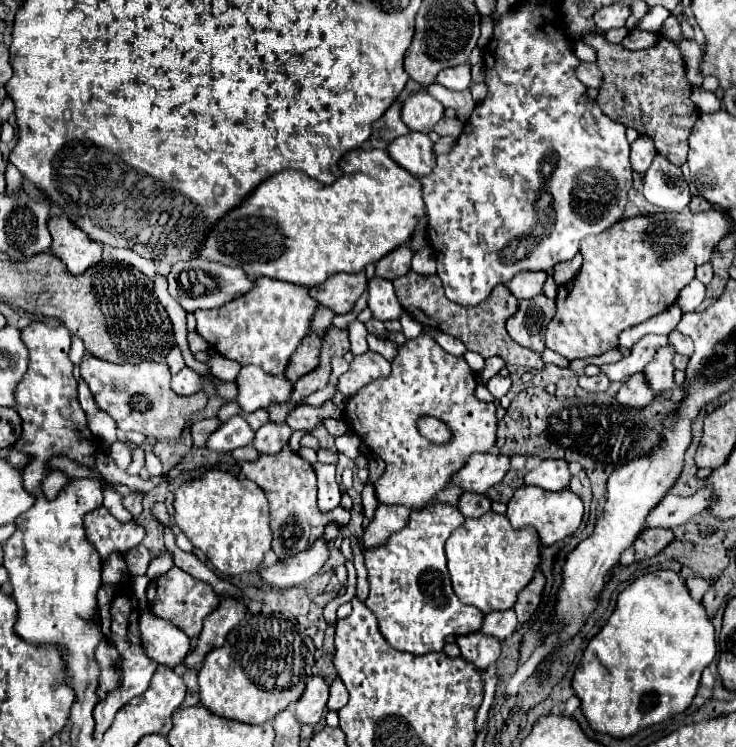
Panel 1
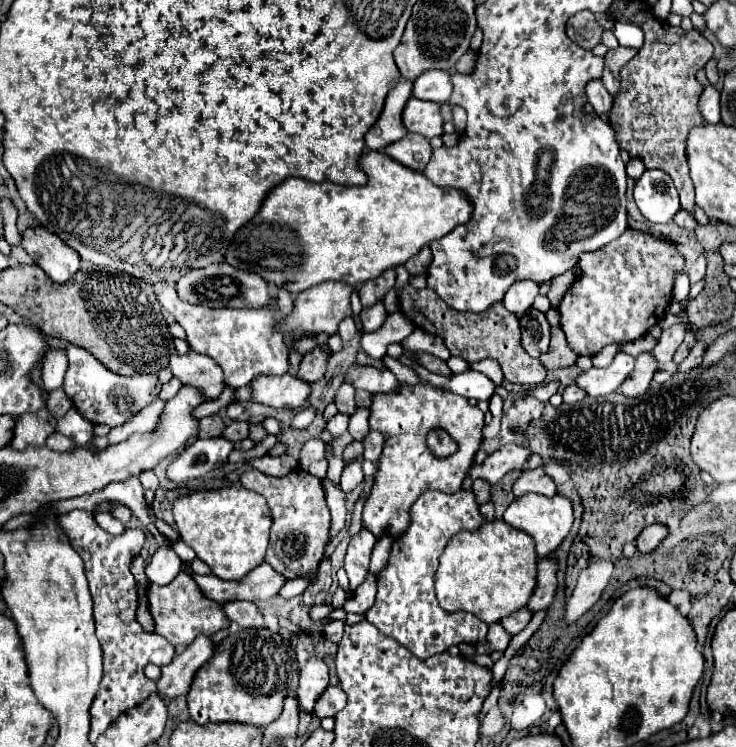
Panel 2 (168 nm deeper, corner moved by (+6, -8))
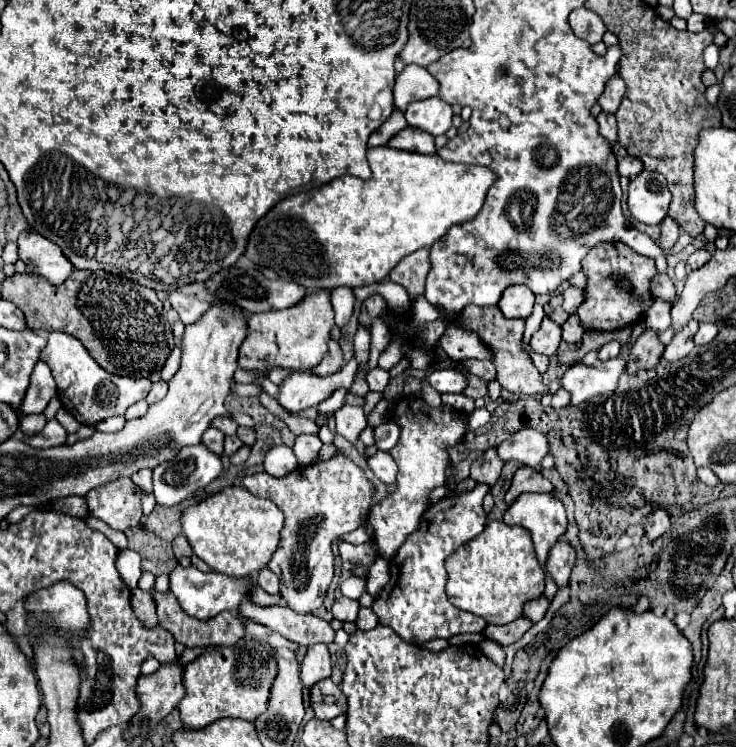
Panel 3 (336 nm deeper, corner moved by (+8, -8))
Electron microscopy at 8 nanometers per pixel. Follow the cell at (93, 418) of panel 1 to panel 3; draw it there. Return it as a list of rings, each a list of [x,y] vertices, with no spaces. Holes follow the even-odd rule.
[[[49,420],[47,426],[43,428],[43,432],[33,438],[25,438],[27,444],[31,446],[39,446],[39,448],[51,448],[51,446],[61,446],[67,440],[67,430],[57,422],[57,420]]]

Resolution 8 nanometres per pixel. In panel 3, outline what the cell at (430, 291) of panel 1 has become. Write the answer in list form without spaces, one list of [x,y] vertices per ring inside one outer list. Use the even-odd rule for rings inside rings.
[[[465,306],[465,310],[461,310],[455,316],[447,316],[445,310],[437,308],[441,320],[445,320],[445,324],[453,324],[465,332],[475,332],[481,342],[491,350],[491,362],[495,364],[497,370],[497,382],[509,390],[509,392],[523,392],[523,394],[545,394],[545,386],[541,384],[541,372],[533,366],[531,356],[523,350],[523,332],[525,332],[525,320],[509,320],[501,314],[501,310],[497,306],[489,306],[489,308],[479,308],[479,306]]]

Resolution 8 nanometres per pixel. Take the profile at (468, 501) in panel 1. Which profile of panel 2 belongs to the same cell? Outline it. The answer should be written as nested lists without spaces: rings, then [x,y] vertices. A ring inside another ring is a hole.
[[[477,480],[477,482],[473,482],[473,492],[475,492],[479,504],[489,502],[489,498],[491,498],[489,488],[491,488],[491,486],[489,486],[489,482],[485,482],[485,480]]]

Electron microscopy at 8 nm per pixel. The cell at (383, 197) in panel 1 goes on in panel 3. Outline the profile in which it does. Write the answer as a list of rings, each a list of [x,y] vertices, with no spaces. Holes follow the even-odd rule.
[[[389,146],[369,148],[367,160],[371,162],[373,172],[373,178],[367,182],[355,176],[339,176],[329,184],[277,202],[255,224],[243,256],[249,258],[255,268],[273,268],[279,276],[295,280],[307,292],[333,290],[339,286],[369,286],[381,282],[407,254],[419,248],[431,248],[431,244],[437,242],[453,224],[473,220],[485,202],[489,186],[497,178],[487,168],[475,168],[473,174],[471,166],[447,164],[437,154],[421,156]]]

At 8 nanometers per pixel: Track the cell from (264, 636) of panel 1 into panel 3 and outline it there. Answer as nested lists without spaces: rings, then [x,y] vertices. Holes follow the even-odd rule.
[[[239,640],[235,646],[207,646],[201,656],[185,666],[183,684],[187,694],[179,702],[181,720],[187,728],[205,728],[219,718],[243,718],[255,722],[269,708],[271,686],[277,678],[273,650],[253,640]]]

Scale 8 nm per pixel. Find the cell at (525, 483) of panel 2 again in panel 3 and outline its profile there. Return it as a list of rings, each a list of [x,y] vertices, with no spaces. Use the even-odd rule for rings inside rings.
[[[521,466],[511,480],[511,488],[505,494],[505,502],[511,504],[523,492],[551,492],[551,490],[553,490],[551,482],[547,478],[543,478],[543,474],[539,470]]]

